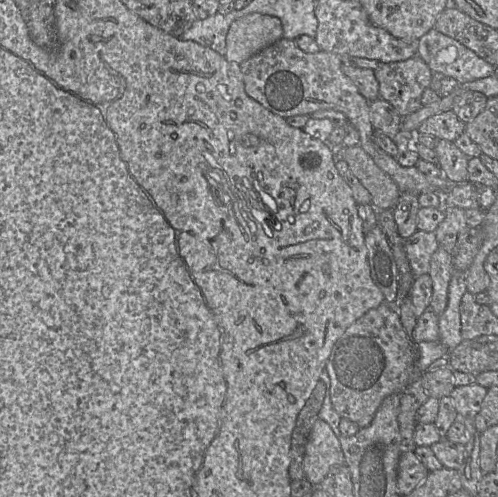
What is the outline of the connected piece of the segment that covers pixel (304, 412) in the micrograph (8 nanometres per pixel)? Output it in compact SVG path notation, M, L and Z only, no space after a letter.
M320 380L298 414L291 437L289 477L291 481L305 478L303 459L307 440L313 424L319 419L319 411L327 395L327 387Z

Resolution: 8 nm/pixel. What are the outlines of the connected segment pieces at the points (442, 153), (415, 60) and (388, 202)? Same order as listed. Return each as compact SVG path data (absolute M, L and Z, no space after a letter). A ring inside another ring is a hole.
M439 139L433 149L438 157L438 166L450 183L457 184L468 180L468 161L455 142Z
M416 54L404 61L379 63L374 74L379 84L379 98L389 102L401 117L405 117L423 106L421 97L424 90L430 86L433 72Z
M360 146L353 147L332 147L337 148L336 159L343 159L347 162L351 172L360 180L363 186L369 191L372 197L372 205L377 210L393 210L400 198L401 192L395 181L384 172L372 159L372 157Z

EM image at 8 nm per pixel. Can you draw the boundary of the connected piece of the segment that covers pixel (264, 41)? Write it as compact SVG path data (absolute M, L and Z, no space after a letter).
M251 13L232 22L226 36L226 53L229 62L241 64L276 43L283 36L279 18Z

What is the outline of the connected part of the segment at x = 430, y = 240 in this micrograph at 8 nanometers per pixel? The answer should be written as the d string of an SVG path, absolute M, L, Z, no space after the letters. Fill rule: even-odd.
M417 230L404 240L404 247L414 277L429 274L431 257L439 247L435 232Z

